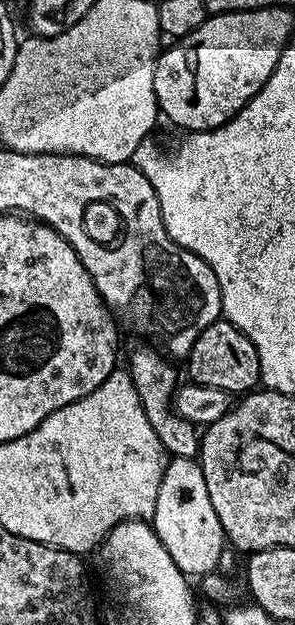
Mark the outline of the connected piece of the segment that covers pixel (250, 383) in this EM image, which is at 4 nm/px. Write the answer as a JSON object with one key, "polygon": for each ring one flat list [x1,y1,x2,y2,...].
{"polygon":[[225,318,212,322,212,326,205,328,196,338,196,342,192,342,188,363,190,363,189,379,193,383,216,386,231,394,245,394,257,389,262,378,262,367,256,354,256,346]]}

